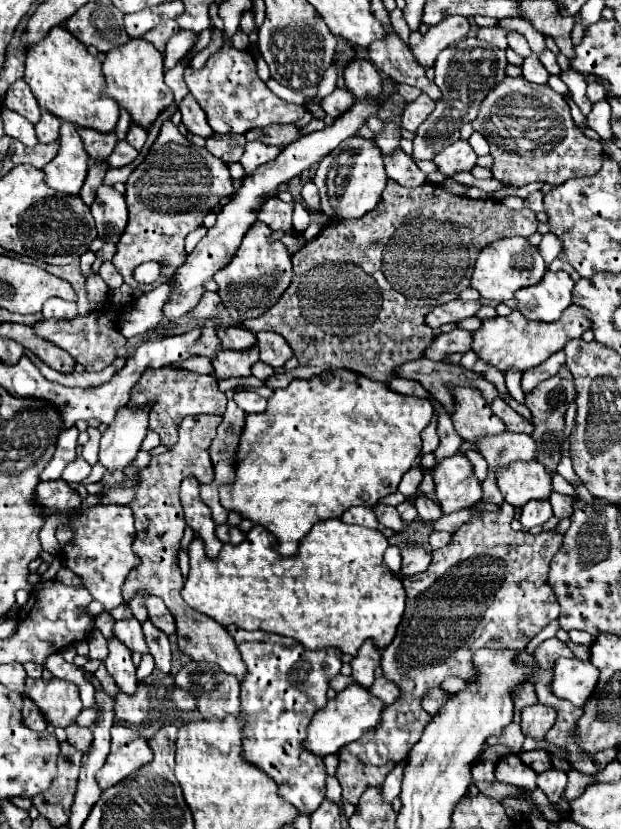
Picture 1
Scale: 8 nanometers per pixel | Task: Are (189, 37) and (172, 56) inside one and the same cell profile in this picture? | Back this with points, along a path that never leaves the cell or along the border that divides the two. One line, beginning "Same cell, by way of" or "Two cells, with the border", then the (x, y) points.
Same cell, by way of (179, 47)

